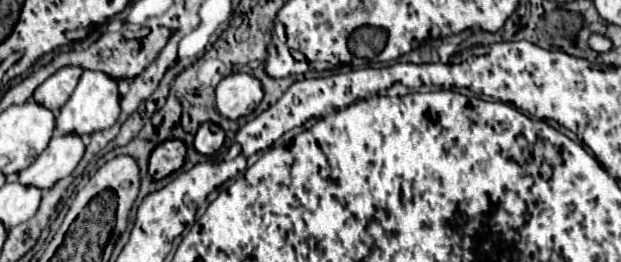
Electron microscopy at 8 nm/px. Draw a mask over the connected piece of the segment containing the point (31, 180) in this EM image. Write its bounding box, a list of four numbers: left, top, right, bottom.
[19,134,85,190]

